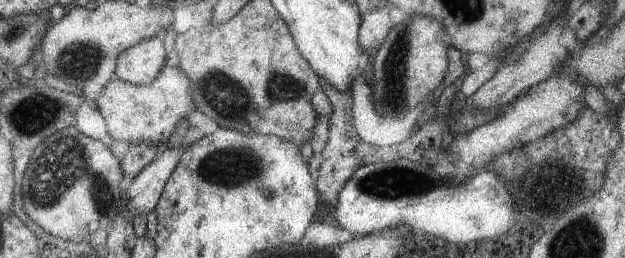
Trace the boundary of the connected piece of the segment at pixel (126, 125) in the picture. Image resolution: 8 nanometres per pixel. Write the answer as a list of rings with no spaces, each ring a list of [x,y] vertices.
[[[162,66],[157,77],[147,85],[130,85],[112,78],[103,85],[99,95],[93,99],[95,109],[103,117],[105,131],[113,140],[137,145],[141,141],[158,144],[175,131],[175,127],[194,111],[193,99],[189,95],[189,79],[178,67]]]

